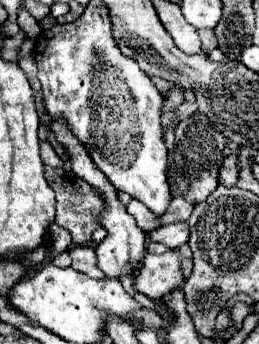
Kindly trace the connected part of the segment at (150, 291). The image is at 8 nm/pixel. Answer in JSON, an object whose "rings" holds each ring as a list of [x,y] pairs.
{"rings":[[[187,243],[179,249],[165,251],[163,255],[147,253],[141,271],[135,275],[135,289],[149,299],[161,299],[167,293],[181,289],[185,281],[181,259],[191,259],[191,249]]]}

